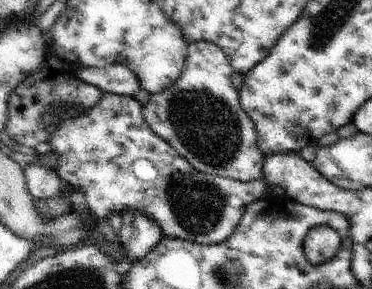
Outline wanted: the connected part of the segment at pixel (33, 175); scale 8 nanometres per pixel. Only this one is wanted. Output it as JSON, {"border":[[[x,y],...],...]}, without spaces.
{"border":[[[36,162],[26,166],[24,175],[29,192],[38,199],[62,197],[67,190],[67,184],[54,169],[42,166]]]}

